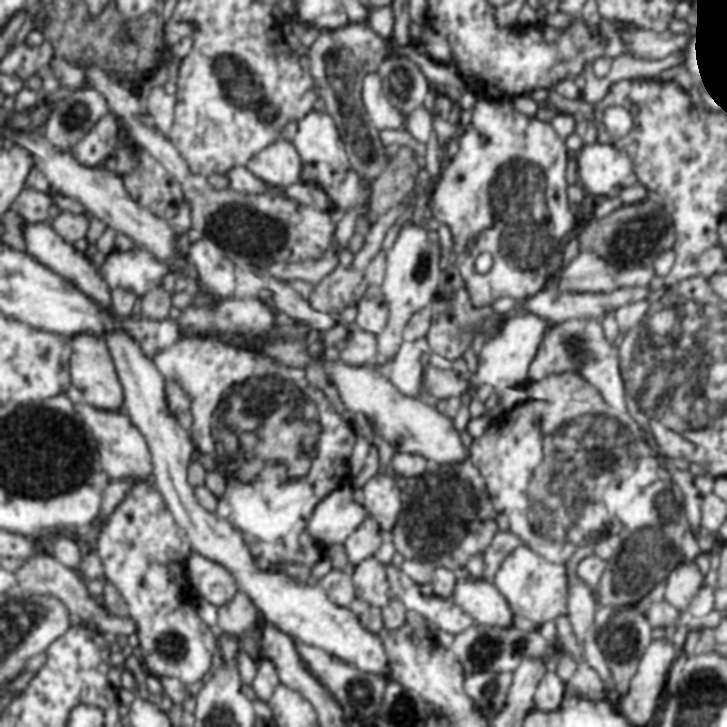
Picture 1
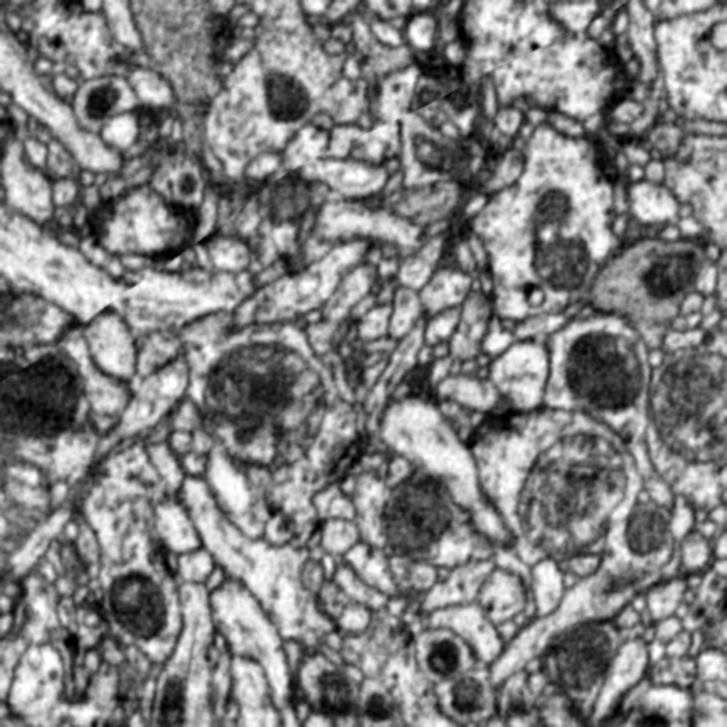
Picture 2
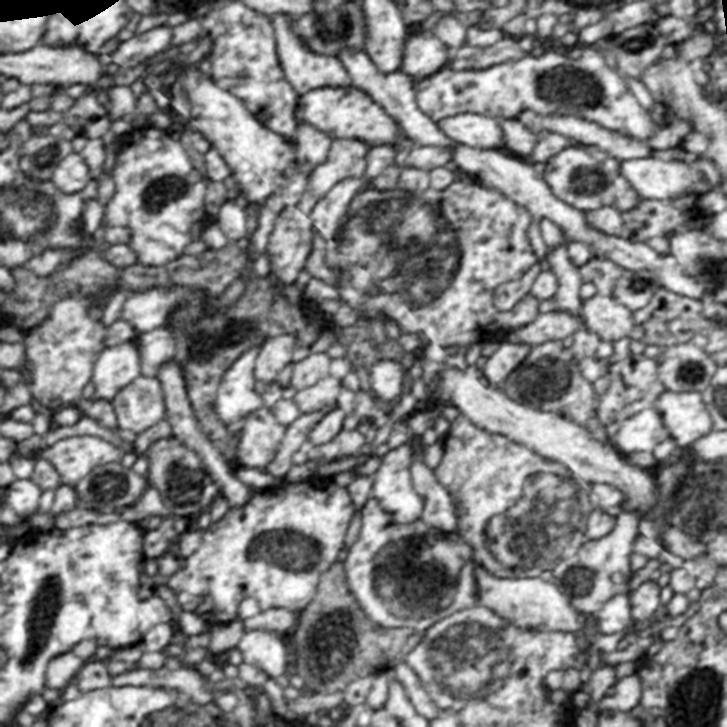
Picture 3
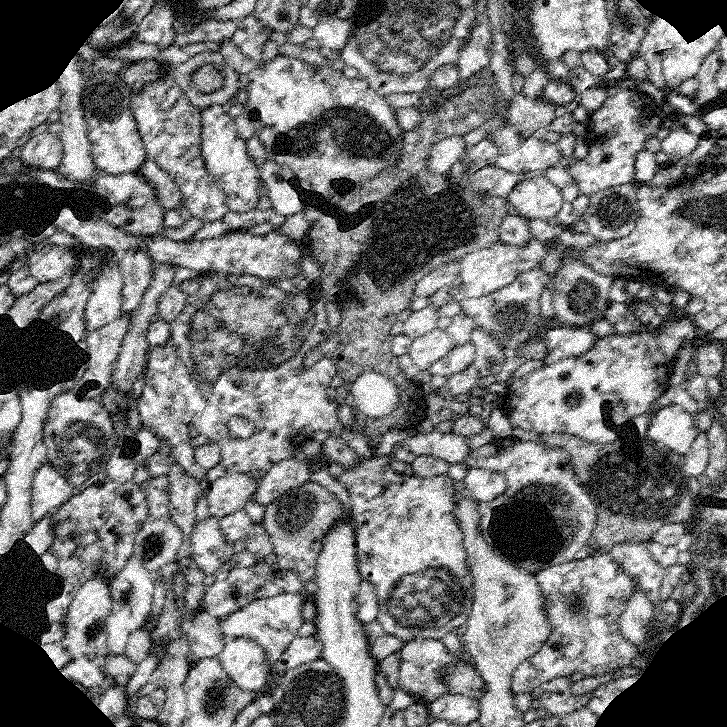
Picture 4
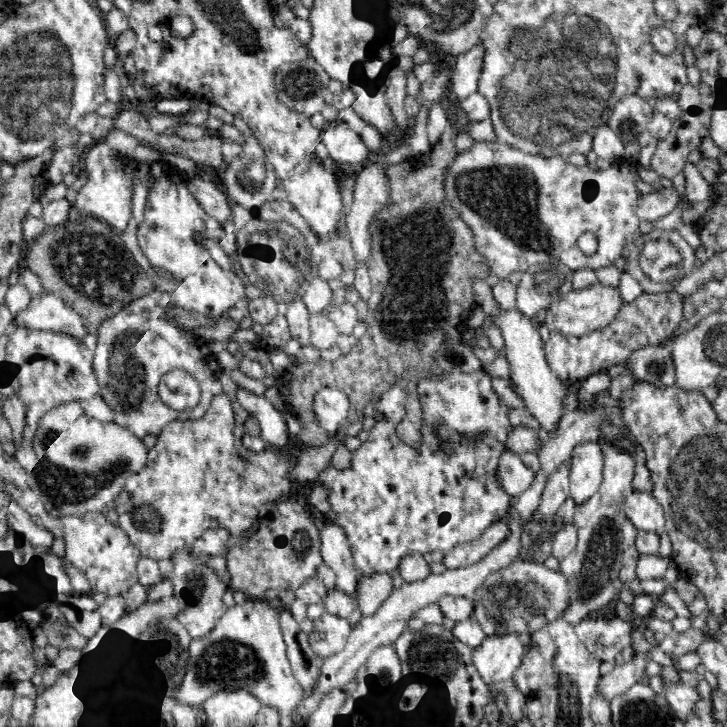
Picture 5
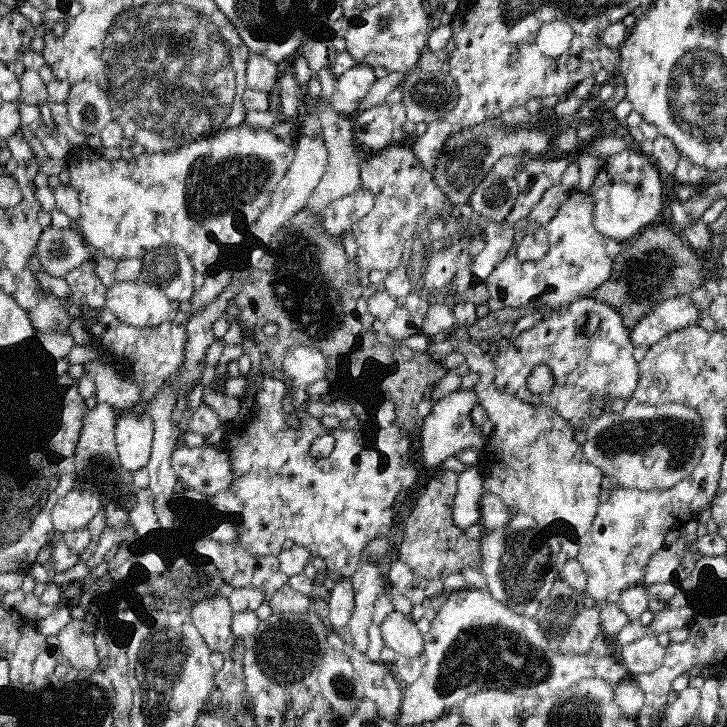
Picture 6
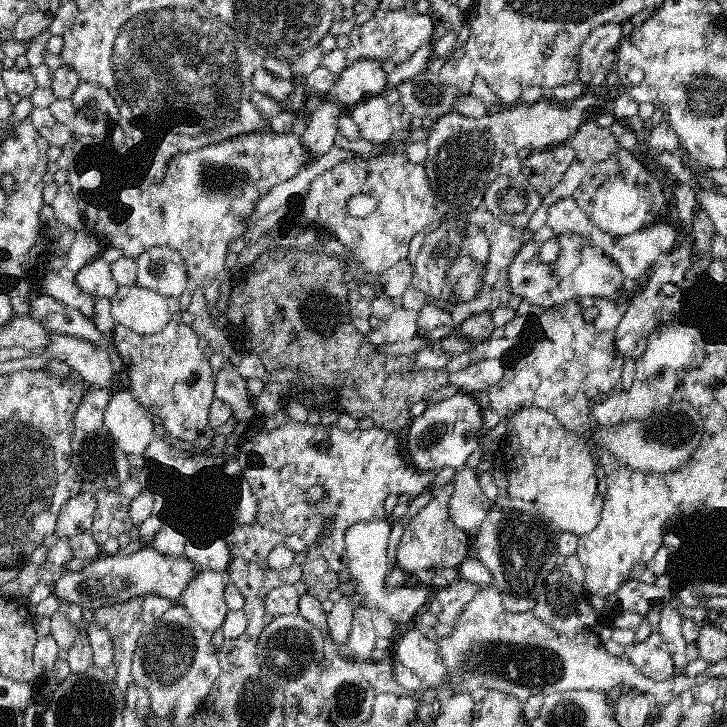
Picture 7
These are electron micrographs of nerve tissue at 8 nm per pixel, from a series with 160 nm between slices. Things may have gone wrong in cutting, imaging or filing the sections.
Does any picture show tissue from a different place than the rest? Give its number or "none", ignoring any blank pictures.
none

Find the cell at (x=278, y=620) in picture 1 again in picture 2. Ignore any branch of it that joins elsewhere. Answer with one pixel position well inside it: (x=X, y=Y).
(x=273, y=574)

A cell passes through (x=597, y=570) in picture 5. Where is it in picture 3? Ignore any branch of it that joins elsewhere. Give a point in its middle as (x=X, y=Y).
(x=623, y=149)

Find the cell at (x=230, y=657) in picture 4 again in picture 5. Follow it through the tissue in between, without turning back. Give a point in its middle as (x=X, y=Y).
(x=230, y=711)

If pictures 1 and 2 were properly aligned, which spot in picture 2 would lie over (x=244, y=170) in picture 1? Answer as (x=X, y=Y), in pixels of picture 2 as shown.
(x=268, y=169)

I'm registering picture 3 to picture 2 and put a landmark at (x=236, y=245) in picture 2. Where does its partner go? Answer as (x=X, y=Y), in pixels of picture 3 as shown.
(x=215, y=242)

